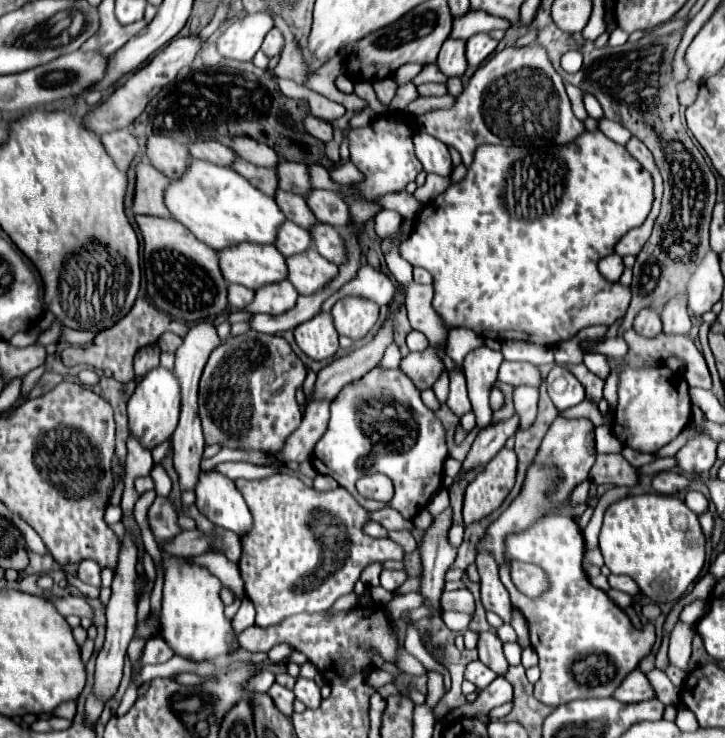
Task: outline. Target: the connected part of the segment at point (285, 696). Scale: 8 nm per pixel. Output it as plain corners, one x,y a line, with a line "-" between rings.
274,683
274,685
270,687
268,695
272,697
272,701
274,701
274,705
280,709
280,713
284,713
286,717
292,717
292,713
294,713
294,709
292,709
292,705
294,705
294,693
292,693
290,689
280,687
278,683

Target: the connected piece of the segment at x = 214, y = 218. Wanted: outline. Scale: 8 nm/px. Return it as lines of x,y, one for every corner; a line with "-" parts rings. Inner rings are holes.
196,159
188,161
188,169
182,177
168,183
164,189
164,203
176,221
212,249
232,247
242,241
272,243
276,239
276,227
286,221
276,201
260,193
242,175
236,175
234,169

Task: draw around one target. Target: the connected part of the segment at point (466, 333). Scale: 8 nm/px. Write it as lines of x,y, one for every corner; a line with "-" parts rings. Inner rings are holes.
452,329
450,335
448,335
446,353
456,363
462,363
464,355
470,353
472,349
478,349
480,345
484,345
484,339
478,333
474,333
472,329

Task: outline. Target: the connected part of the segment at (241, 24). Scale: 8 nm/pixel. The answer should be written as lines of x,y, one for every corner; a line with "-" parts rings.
268,13
246,15
240,21
234,21
224,31
224,35
218,37
216,41
218,53
234,61
248,63
252,61
254,53
260,49
264,37
272,27
274,27
274,19

